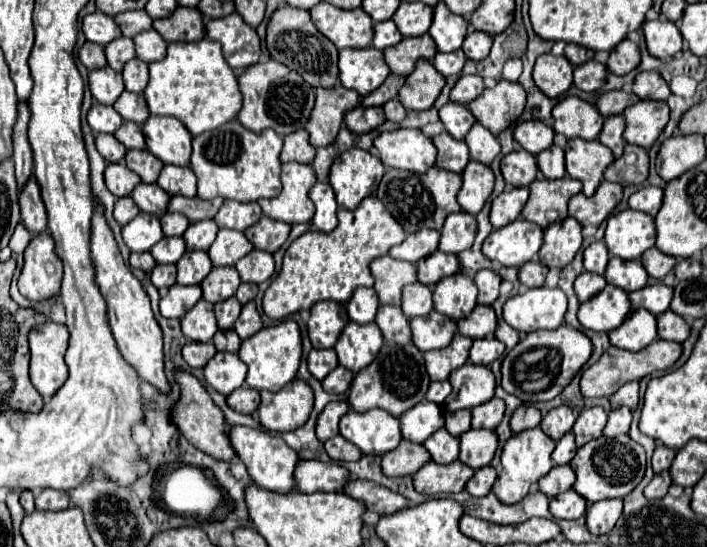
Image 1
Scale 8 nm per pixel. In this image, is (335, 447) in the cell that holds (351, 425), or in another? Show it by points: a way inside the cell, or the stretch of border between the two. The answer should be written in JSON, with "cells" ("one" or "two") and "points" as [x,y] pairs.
{"cells":"two","points":[[339,434],[342,437],[344,437],[346,441],[349,441],[350,443],[356,445],[356,447],[360,449],[362,453]]}

